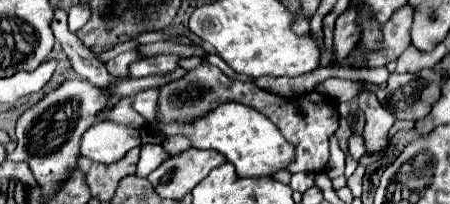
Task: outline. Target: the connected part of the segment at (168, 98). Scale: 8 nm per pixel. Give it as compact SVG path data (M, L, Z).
M205 62L199 68L191 70L185 78L173 80L161 88L159 120L161 122L173 122L175 118L177 120L193 120L195 116L201 116L201 114L213 110L219 102L225 102L225 100L235 100L235 102L241 102L241 104L247 104L247 106L259 110L281 130L281 134L295 146L295 158L293 158L291 166L287 166L289 172L315 174L327 166L329 138L335 134L335 130L339 126L339 114L337 114L335 100L331 100L325 94L319 94L315 90L305 92L301 96L285 98L285 96L279 96L279 94L259 88L251 80L243 82L243 80L229 78L217 66Z

